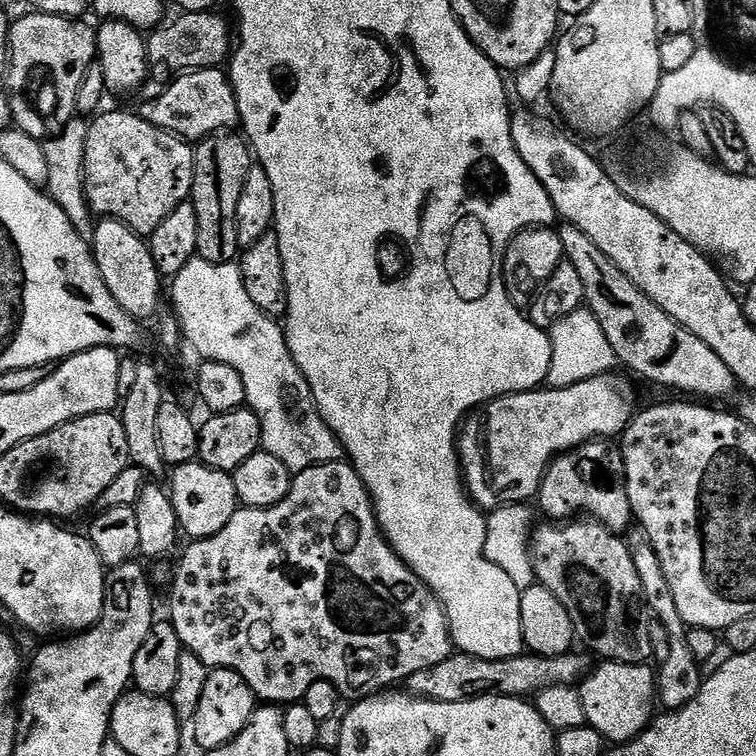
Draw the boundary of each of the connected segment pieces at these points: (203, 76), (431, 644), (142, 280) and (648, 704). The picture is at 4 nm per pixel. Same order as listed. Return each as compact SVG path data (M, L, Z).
M223 67L189 70L176 77L155 100L141 105L138 114L143 120L149 120L151 124L157 124L162 130L189 142L199 142L218 132L235 129L240 123L232 81Z
M337 462L335 464L319 464L295 473L289 493L276 505L269 508L237 507L234 518L218 530L210 538L193 540L187 545L184 557L180 560L176 572L171 577L172 584L172 616L170 623L178 630L181 645L187 651L198 654L202 662L210 670L214 668L229 668L242 678L252 688L252 692L261 701L287 706L303 701L306 690L314 686L314 682L325 680L336 687L337 693L349 696L349 701L355 702L365 696L375 696L377 692L391 689L399 682L406 682L418 670L426 670L430 666L438 666L446 657L453 655L454 645L452 631L448 628L448 619L440 599L427 588L422 581L404 564L404 560L389 546L380 526L376 522L376 512L372 509L372 499L362 482L362 478L351 463Z
M104 218L99 223L92 236L90 235L90 247L92 256L96 259L98 274L102 274L102 282L106 282L106 290L114 294L114 302L118 302L118 306L122 306L126 314L141 322L147 321L147 316L155 317L161 311L159 308L162 277L158 266L154 266L148 240L120 220Z
M617 660L600 662L579 685L587 727L598 730L605 741L619 746L641 736L658 712L658 676L648 664L623 664Z

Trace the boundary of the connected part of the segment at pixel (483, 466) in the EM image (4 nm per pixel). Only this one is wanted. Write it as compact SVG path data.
M605 374L578 382L574 386L554 388L541 386L530 392L515 392L500 396L486 406L484 416L484 461L476 460L476 428L471 422L465 423L458 440L460 467L468 495L481 509L495 510L502 504L522 504L539 493L540 483L546 470L557 456L580 448L583 444L603 441L605 438L623 437L628 423L638 411L636 392L629 377Z

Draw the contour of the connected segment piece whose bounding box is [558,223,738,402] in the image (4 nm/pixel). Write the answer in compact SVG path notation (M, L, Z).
M561 223L558 228L564 247L564 258L578 269L582 277L582 290L587 311L598 318L598 326L602 326L602 334L606 334L606 342L614 350L617 361L629 368L629 373L637 372L644 380L652 384L661 384L664 388L673 388L676 392L685 392L685 397L699 398L704 402L720 402L738 385L734 374L730 374L730 366L702 342L702 338L694 338L690 330L686 330L666 310L654 306L582 230L573 224Z

